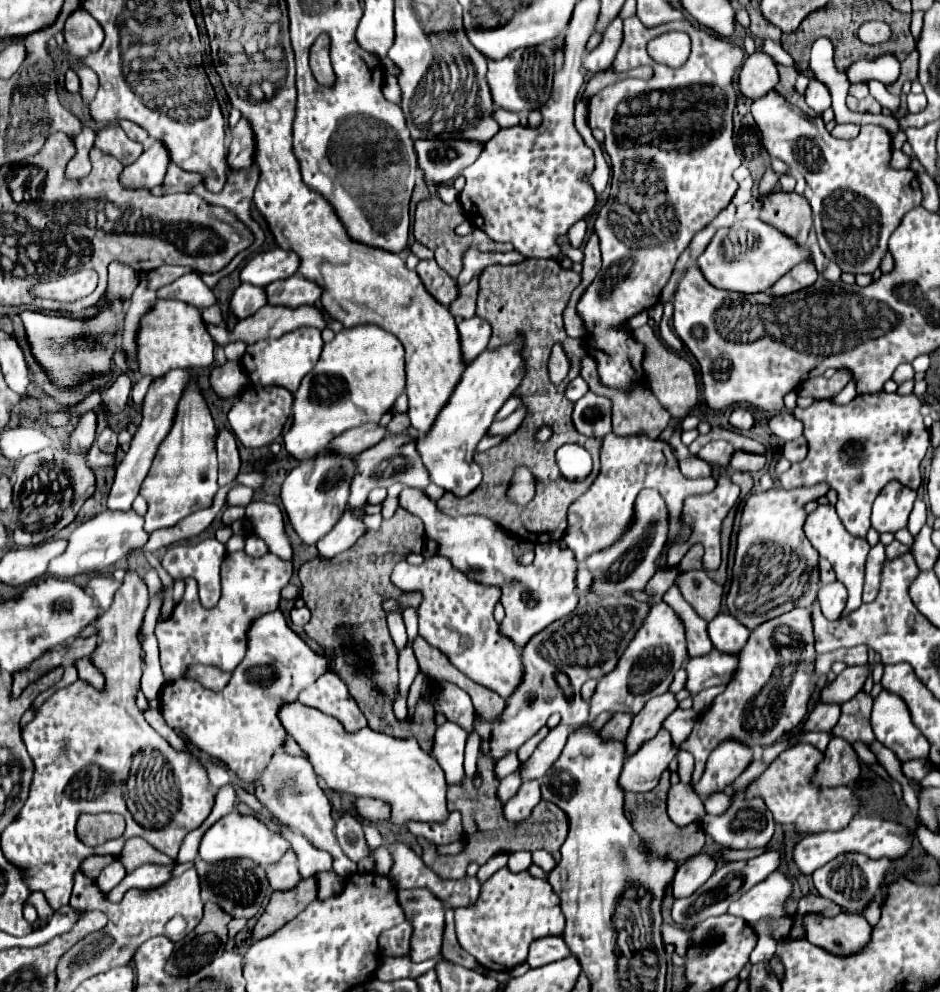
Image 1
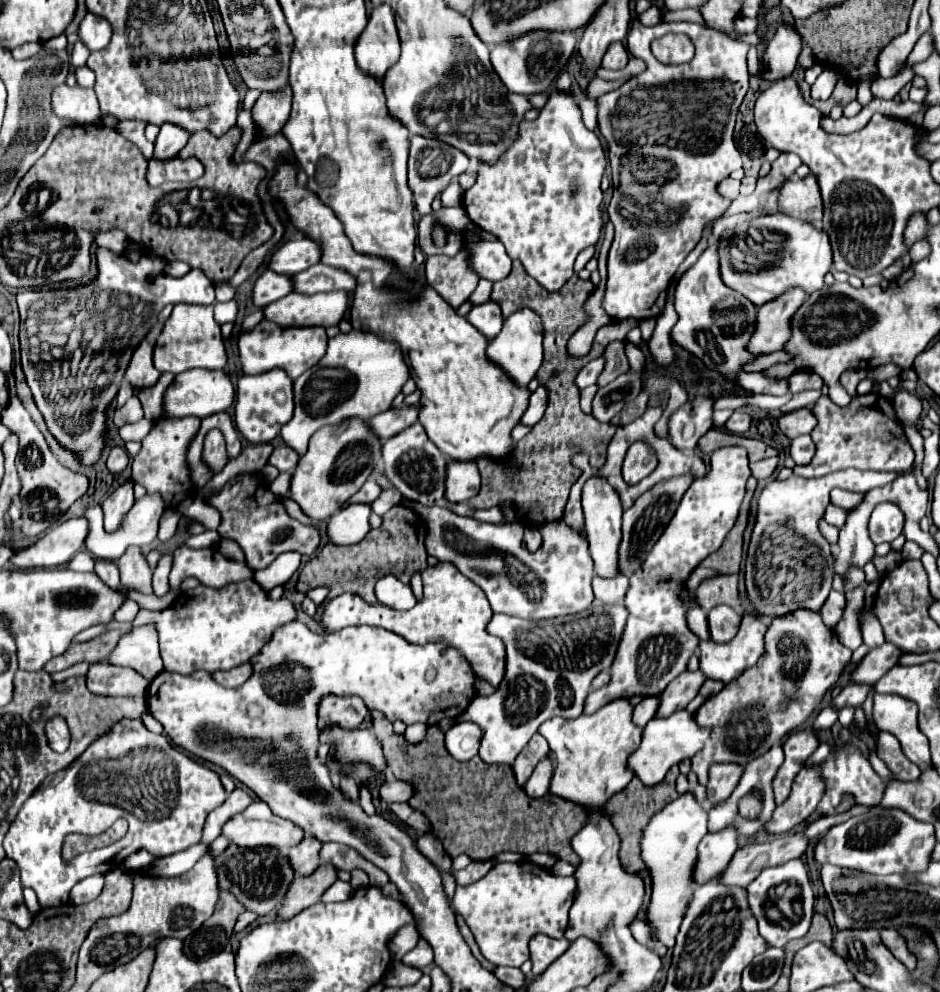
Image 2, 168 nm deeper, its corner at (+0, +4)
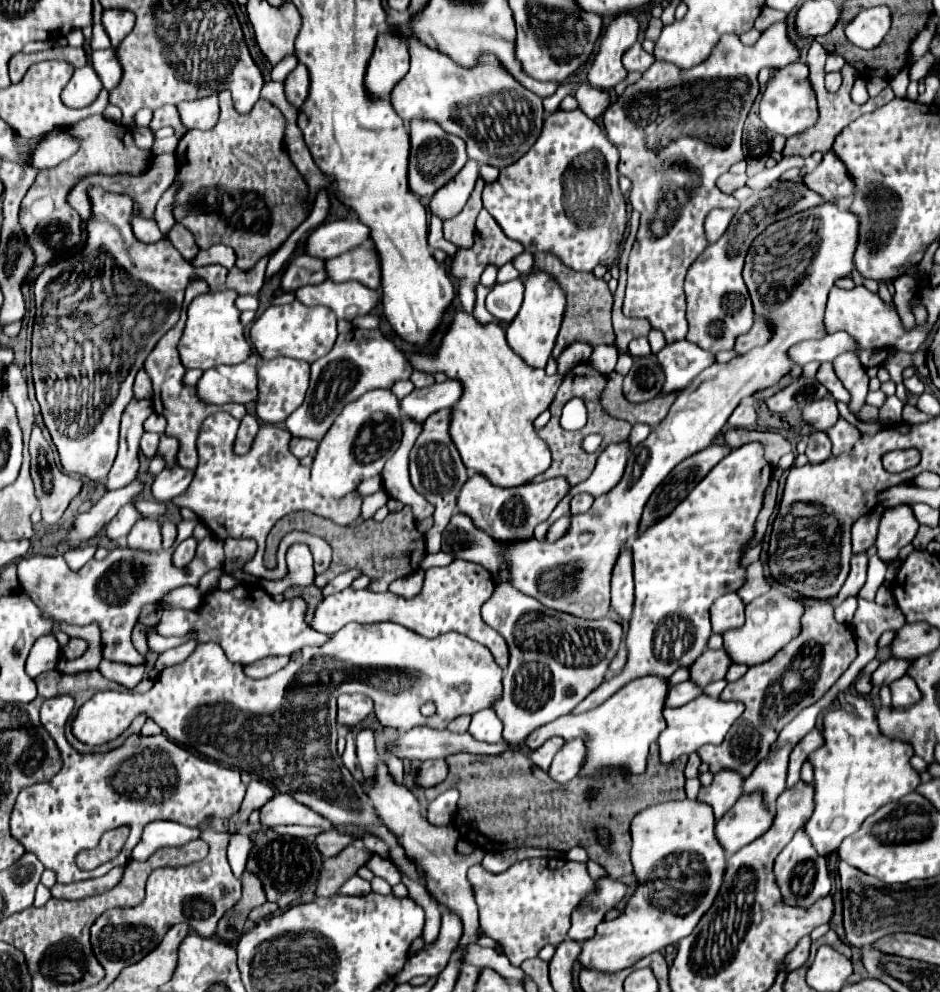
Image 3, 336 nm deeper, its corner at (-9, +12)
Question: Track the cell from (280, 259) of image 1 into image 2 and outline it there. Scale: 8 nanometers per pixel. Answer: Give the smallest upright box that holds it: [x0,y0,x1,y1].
[268,239,320,275]

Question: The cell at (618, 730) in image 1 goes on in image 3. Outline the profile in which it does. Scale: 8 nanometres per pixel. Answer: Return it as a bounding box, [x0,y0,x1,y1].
[667,681,703,707]

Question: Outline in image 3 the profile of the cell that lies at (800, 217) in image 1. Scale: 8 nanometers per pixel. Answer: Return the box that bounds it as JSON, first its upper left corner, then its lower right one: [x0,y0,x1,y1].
[805,151,853,201]

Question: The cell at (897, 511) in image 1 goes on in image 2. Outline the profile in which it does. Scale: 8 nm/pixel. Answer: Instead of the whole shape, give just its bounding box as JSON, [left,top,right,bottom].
[870,501,904,545]

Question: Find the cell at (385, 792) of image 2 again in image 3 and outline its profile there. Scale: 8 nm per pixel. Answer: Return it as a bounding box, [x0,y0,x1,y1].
[417,759,447,787]

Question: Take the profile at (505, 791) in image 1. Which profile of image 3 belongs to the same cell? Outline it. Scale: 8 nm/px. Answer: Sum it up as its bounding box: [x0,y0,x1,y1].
[531,737,565,771]

